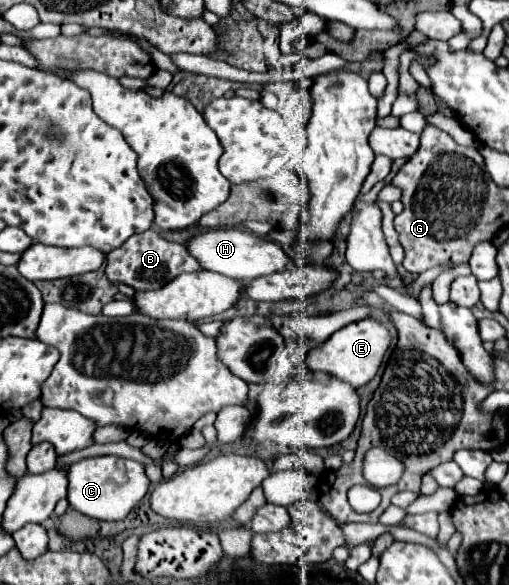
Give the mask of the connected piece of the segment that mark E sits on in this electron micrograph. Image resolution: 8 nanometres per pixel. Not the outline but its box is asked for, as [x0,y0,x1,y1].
[305,318,391,388]

